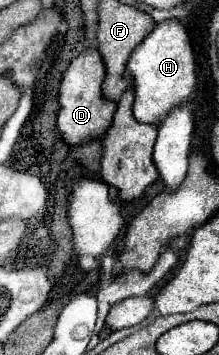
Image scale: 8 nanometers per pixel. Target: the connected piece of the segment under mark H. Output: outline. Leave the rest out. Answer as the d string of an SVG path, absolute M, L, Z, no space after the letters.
M168 20L146 36L146 40L132 52L126 76L132 78L134 106L132 114L138 122L160 126L160 122L178 106L190 100L196 86L196 62L186 28L178 20Z

